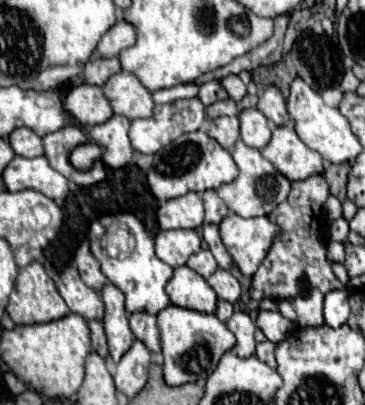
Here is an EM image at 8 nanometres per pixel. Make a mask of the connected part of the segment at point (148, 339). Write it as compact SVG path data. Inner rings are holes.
M135 312L129 316L131 332L137 340L141 340L151 352L161 352L161 340L157 330L157 320L153 314L147 312Z

